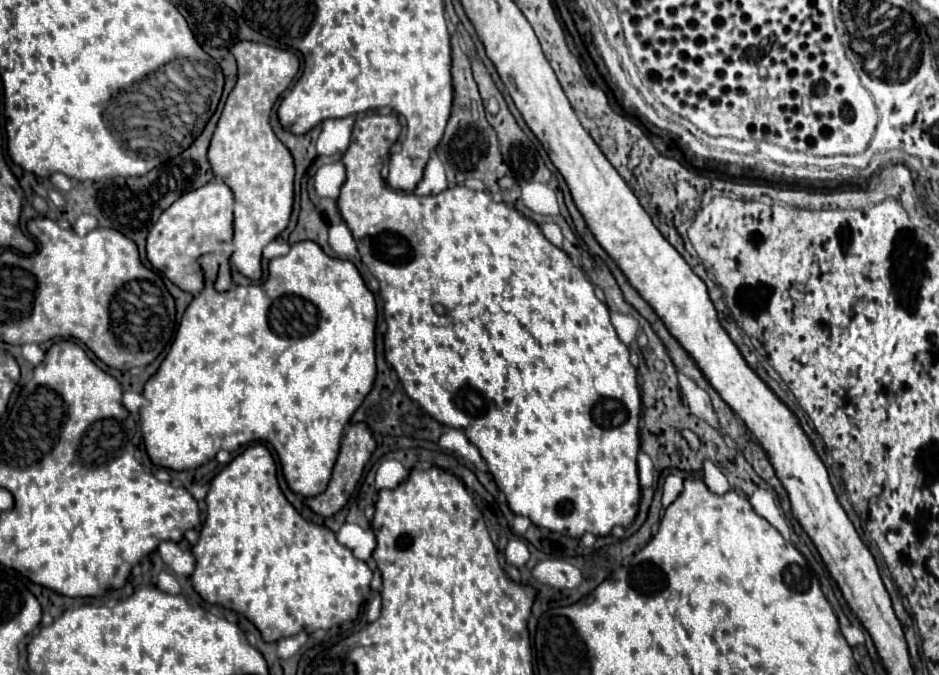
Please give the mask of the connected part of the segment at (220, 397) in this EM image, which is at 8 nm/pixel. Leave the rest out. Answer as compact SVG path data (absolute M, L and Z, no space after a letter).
M298 241L290 247L288 255L276 257L268 263L268 279L260 285L236 285L234 289L228 289L224 293L218 293L214 289L220 258L213 254L204 255L199 258L199 264L204 274L204 288L200 295L192 299L192 303L186 307L184 317L180 321L178 333L174 337L174 343L170 345L170 351L158 371L146 381L144 385L144 399L146 405L140 407L140 429L144 437L144 447L150 457L150 461L158 467L168 467L174 471L184 471L184 469L196 469L210 459L216 457L220 449L226 451L236 451L244 443L252 441L264 441L274 447L274 451L280 457L282 473L286 477L286 483L292 491L304 495L304 497L316 497L320 495L332 475L334 461L338 457L340 449L340 439L344 425L350 421L352 413L358 409L358 405L364 401L364 397L370 393L374 377L376 377L376 357L374 357L374 329L376 329L376 303L374 295L366 289L358 269L344 259L328 257L314 241Z

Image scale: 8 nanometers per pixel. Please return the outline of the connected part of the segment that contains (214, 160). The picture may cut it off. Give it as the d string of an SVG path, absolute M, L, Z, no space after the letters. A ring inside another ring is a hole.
M240 41L230 53L238 63L238 77L210 139L208 163L216 179L224 181L234 193L230 265L248 279L260 279L262 249L286 229L294 197L292 155L274 135L268 119L274 101L288 89L300 63L290 51L252 41Z

